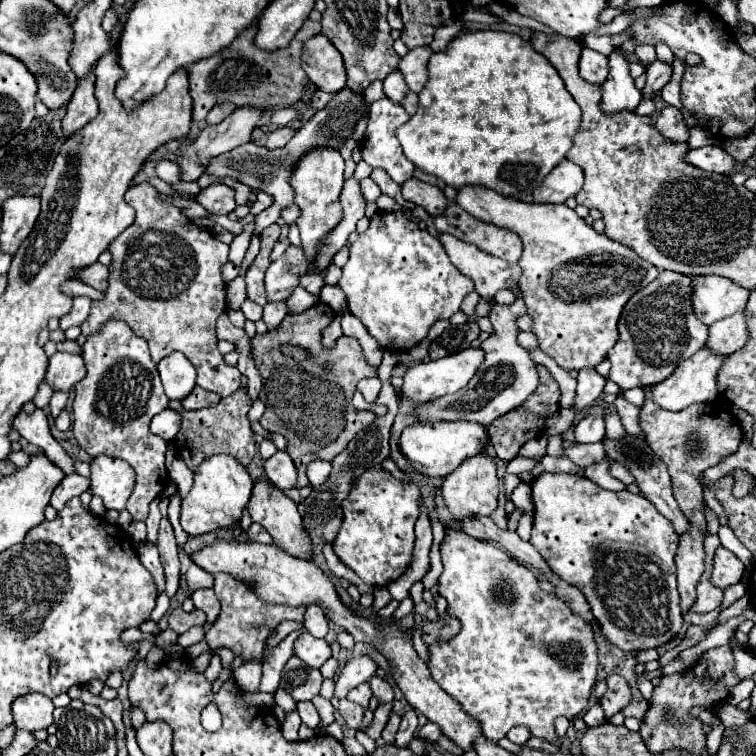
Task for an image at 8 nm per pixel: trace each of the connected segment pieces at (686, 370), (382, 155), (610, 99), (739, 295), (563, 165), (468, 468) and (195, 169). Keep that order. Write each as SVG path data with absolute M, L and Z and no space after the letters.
M704 346L692 358L684 360L670 378L660 382L660 386L654 386L654 390L652 390L654 402L666 410L682 410L682 408L696 404L696 402L714 402L718 398L716 374L720 372L720 366L724 366L724 358L728 358L728 356L726 354L712 354L712 350L708 350Z
M384 96L384 98L372 102L372 106L370 106L368 130L366 130L366 136L364 136L364 142L362 142L362 158L364 158L364 162L368 162L374 168L384 168L390 174L390 178L394 182L398 182L398 184L402 184L404 180L412 178L412 174L416 170L416 166L404 156L402 146L400 146L400 142L396 138L398 126L402 126L408 120L410 120L410 114L402 108L402 104L392 102L390 98Z
M616 46L608 56L608 66L610 74L602 84L602 110L606 110L608 114L618 110L636 110L642 100L642 92L634 86L634 78L628 70L628 60L620 46Z
M720 276L694 278L694 312L704 324L714 324L746 308L750 292Z
M564 160L534 190L534 202L564 204L570 196L576 196L582 190L582 186L584 186L584 172L580 170L580 166Z
M480 452L468 460L464 460L452 474L448 474L444 478L442 498L454 518L474 516L474 514L490 516L498 502L498 490L500 490L500 482L496 476L496 460L492 456L488 456L486 452Z
M238 106L238 108L236 108L228 118L224 118L220 124L216 124L216 126L206 126L206 128L200 132L198 140L196 140L192 146L188 146L188 148L178 156L178 160L176 160L178 166L180 166L180 170L182 170L182 180L186 180L186 182L198 180L198 178L204 174L204 164L206 164L212 156L220 156L220 154L224 154L224 152L228 152L228 150L232 150L232 148L236 148L236 146L246 144L246 142L250 140L250 136L252 136L252 130L258 128L258 122L260 122L264 116L266 116L266 108Z

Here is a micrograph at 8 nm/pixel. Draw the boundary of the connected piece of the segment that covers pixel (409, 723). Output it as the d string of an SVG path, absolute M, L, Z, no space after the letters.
M414 710L406 712L406 714L402 716L402 724L400 724L400 730L398 730L398 734L396 734L396 742L394 742L394 744L400 746L400 748L406 748L406 746L412 742L412 738L414 738L416 726L418 726L418 718L416 718Z

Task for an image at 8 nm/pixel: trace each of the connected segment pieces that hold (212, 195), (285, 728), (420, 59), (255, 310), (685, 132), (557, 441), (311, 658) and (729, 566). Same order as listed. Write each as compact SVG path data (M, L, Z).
M210 184L196 198L212 214L230 214L236 208L234 190L226 184Z
M296 710L288 712L286 718L284 718L284 722L282 722L282 734L284 734L284 738L286 738L286 740L298 740L298 726L300 726L300 724L302 724L302 722L300 722L298 712L296 712Z
M420 46L410 50L398 70L404 74L408 86L412 92L420 92L424 88L424 84L428 82L428 58L434 54L434 50L430 46Z
M246 300L246 302L242 304L242 312L244 312L244 316L246 316L248 320L252 320L252 322L256 322L256 320L262 318L262 306L258 306L258 304L252 302L252 300Z
M666 106L658 120L656 120L656 128L666 136L670 138L672 142L686 142L688 136L690 136L690 128L686 126L686 122L682 120L682 114L678 108L674 106Z
M560 434L548 436L546 452L548 452L550 456L560 456L560 454L564 454L564 446L562 446L562 436L560 436Z
M302 632L294 642L294 654L312 668L320 668L332 656L328 642L312 638L308 632Z
M724 546L716 548L714 560L712 560L714 568L712 568L712 576L710 582L720 588L726 590L732 584L738 584L742 580L744 574L744 564L736 558L736 554L732 554L730 550L726 550Z

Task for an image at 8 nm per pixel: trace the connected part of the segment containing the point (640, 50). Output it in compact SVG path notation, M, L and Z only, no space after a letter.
M640 44L636 46L636 56L642 64L650 64L656 58L656 50L652 44Z

